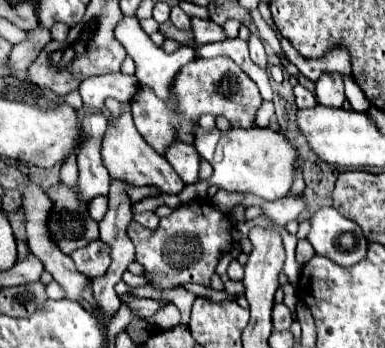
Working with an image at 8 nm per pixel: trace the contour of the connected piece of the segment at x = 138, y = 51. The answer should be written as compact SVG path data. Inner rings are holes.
M125 16L123 22L120 22L115 28L114 33L115 38L125 48L127 55L134 60L136 68L135 76L139 83L153 88L157 92L157 96L161 96L169 104L169 86L171 86L175 74L181 70L181 66L185 66L189 60L195 58L195 50L191 46L181 46L177 52L167 54L163 48L159 48L157 44L153 44L153 40L143 31L139 20L135 16Z

